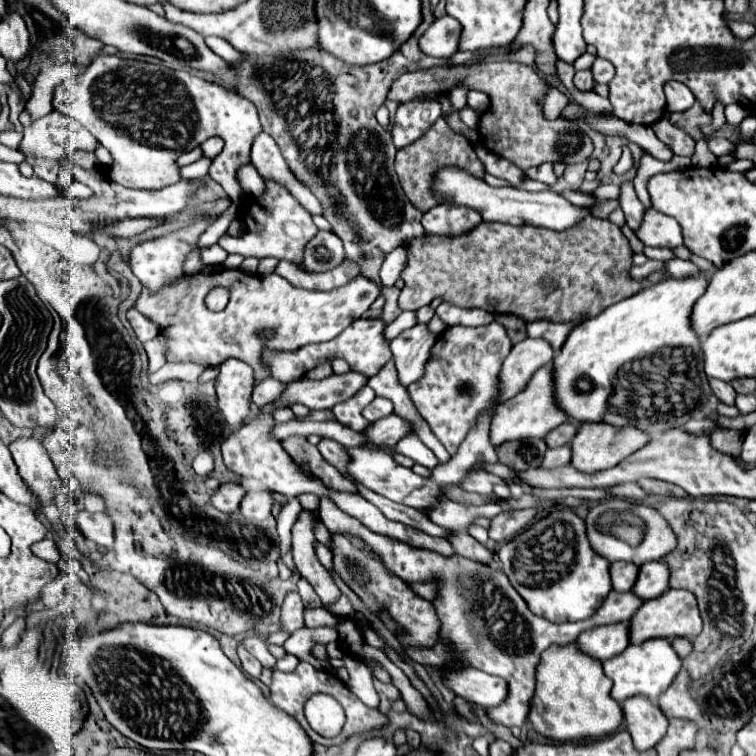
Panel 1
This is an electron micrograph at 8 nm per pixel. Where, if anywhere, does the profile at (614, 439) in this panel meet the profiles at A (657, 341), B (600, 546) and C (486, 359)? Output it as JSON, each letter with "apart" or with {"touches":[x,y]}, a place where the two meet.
{"A":{"touches":[620,426]},"B":"apart","C":"apart"}

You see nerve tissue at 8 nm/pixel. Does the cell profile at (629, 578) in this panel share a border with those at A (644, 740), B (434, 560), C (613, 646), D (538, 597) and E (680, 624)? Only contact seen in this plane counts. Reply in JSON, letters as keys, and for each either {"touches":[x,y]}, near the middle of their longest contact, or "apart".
{"A":"apart","B":{"touches":[621,591]},"C":"apart","D":{"touches":[610,576]},"E":"apart"}

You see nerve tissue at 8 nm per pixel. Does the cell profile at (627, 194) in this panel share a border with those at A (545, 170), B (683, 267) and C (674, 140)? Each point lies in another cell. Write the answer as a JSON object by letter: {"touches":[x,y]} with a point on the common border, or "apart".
{"A":"apart","B":"apart","C":"apart"}

